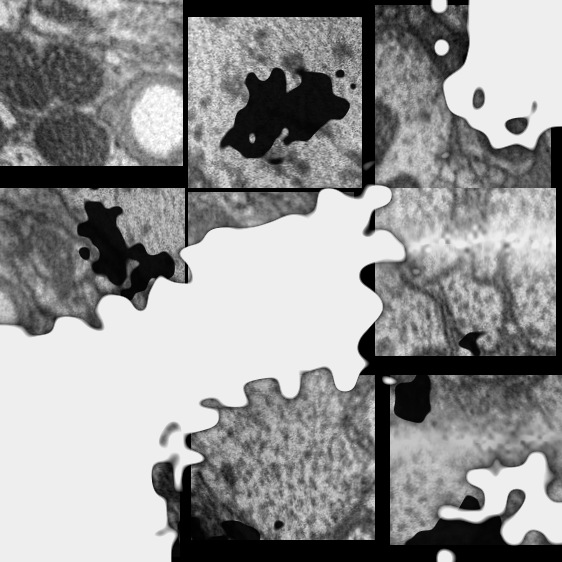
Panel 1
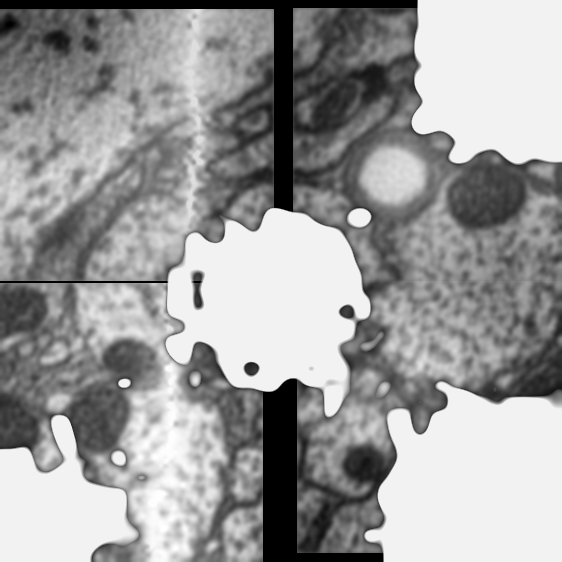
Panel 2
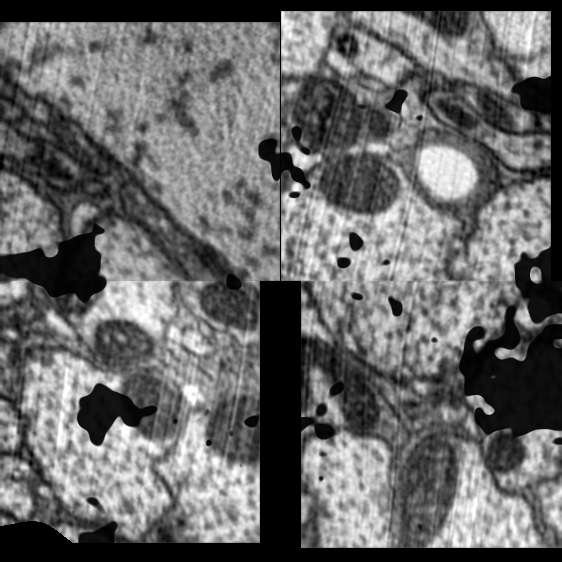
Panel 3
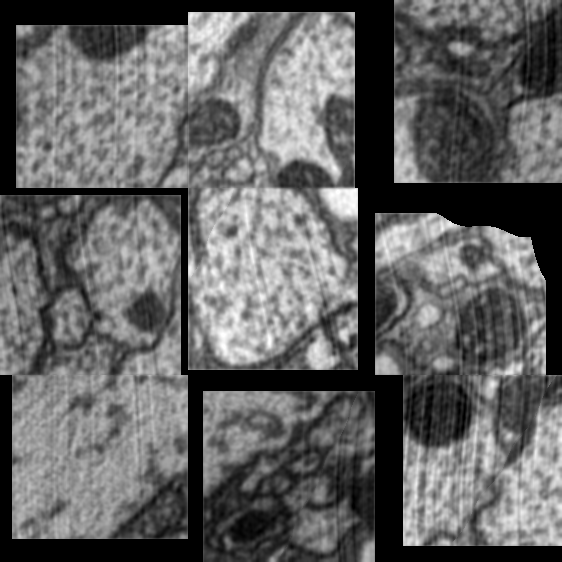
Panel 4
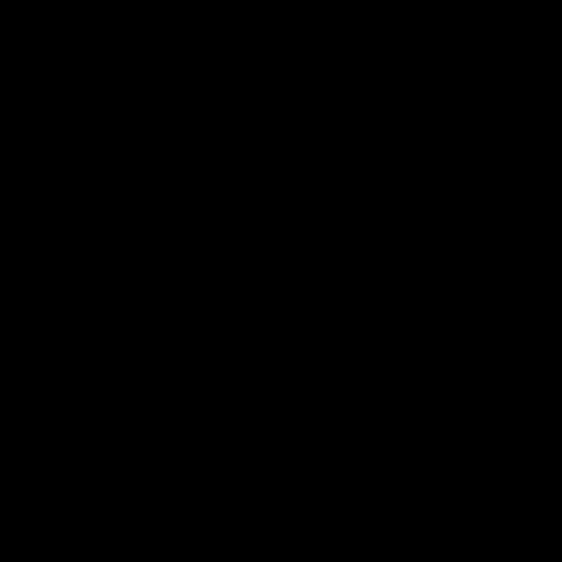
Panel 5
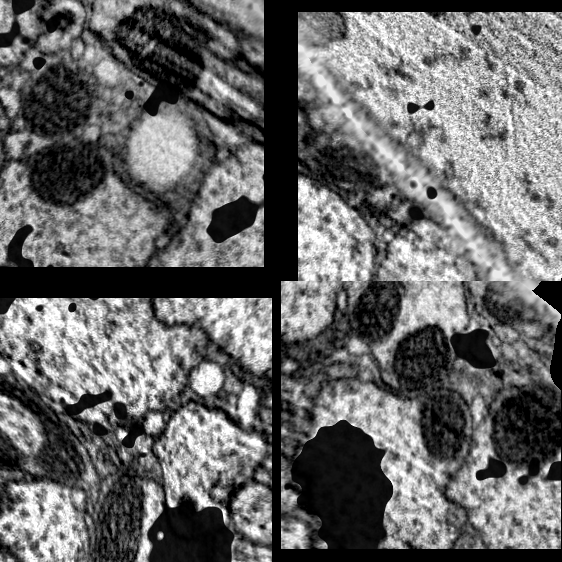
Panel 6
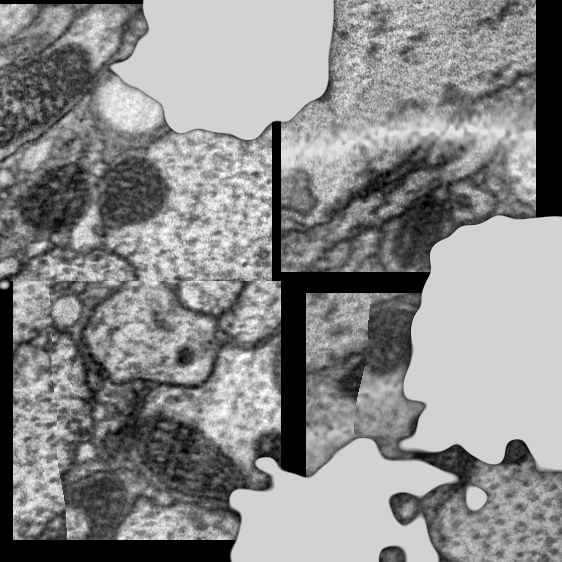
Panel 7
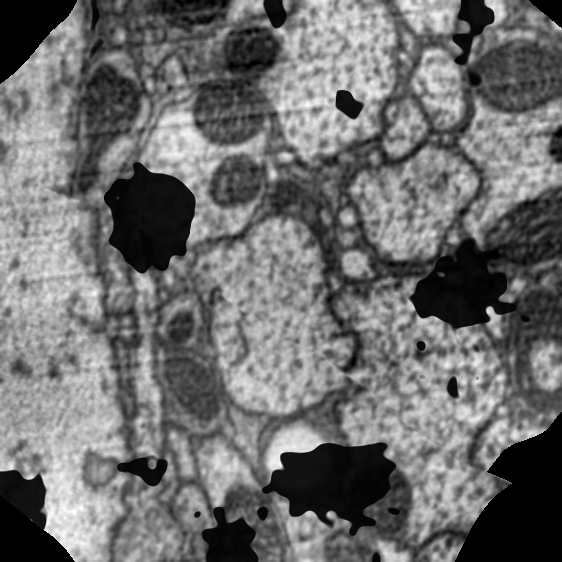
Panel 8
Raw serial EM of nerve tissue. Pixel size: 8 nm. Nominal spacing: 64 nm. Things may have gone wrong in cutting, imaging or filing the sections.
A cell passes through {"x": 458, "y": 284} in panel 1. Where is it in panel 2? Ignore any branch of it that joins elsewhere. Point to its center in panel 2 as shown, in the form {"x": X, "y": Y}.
{"x": 248, "y": 534}

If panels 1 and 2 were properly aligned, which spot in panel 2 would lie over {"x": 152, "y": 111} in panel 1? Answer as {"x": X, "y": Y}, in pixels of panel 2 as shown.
{"x": 397, "y": 165}

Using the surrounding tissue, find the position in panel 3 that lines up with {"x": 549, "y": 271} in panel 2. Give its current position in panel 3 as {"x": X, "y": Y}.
{"x": 293, "y": 262}

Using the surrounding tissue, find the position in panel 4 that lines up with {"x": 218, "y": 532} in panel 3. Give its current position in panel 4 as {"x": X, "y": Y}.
{"x": 445, "y": 513}

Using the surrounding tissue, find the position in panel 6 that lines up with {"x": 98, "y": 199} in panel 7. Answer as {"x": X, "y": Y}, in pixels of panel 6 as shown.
{"x": 57, "y": 145}

